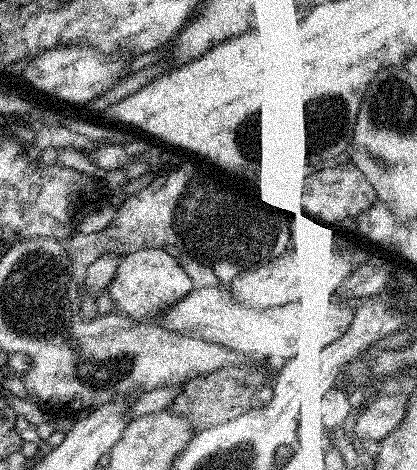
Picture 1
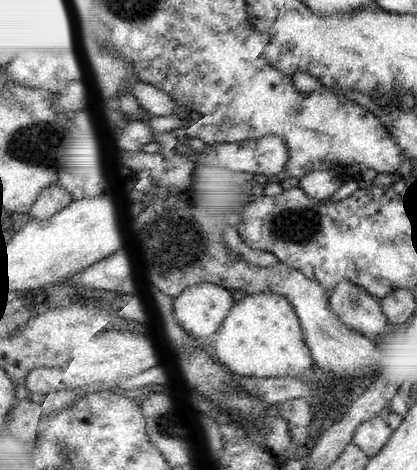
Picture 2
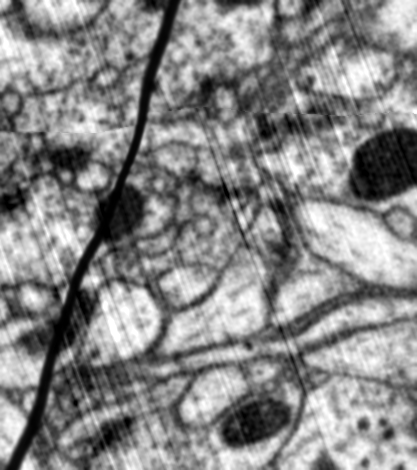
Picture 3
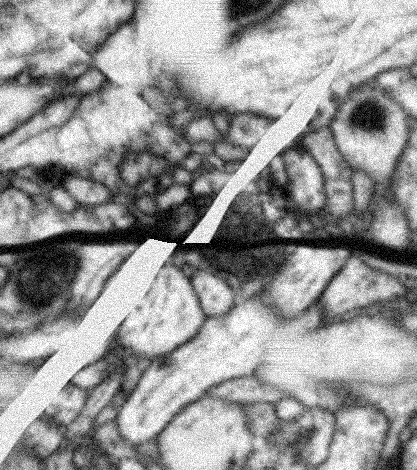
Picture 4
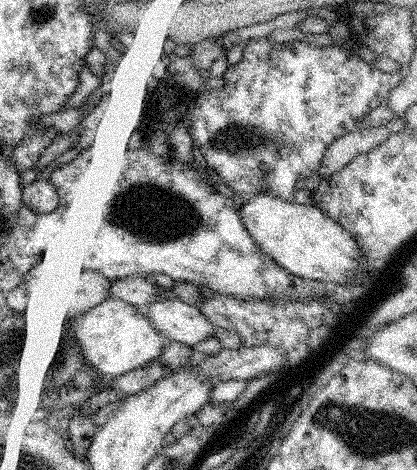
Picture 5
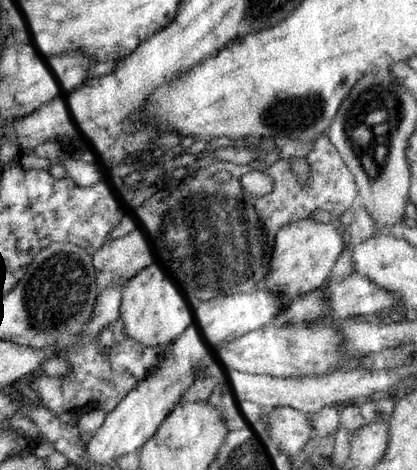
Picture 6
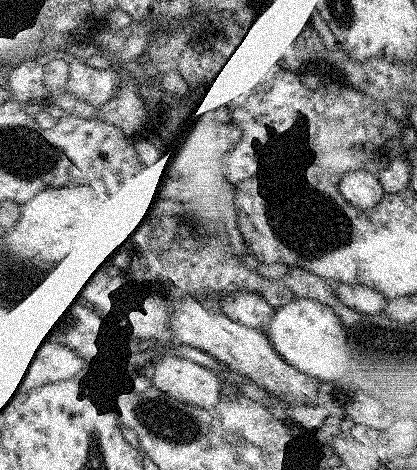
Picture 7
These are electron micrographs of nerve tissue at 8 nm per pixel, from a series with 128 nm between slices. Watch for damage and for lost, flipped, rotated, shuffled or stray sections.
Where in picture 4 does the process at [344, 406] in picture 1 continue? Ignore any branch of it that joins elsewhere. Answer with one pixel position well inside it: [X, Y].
[312, 435]

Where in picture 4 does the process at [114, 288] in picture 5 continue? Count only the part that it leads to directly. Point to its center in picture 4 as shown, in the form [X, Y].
[38, 288]

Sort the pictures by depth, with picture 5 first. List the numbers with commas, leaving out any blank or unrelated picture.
5, 7, 3, 2, 4, 6, 1

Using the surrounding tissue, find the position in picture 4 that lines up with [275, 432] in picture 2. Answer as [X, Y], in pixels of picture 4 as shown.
[128, 415]

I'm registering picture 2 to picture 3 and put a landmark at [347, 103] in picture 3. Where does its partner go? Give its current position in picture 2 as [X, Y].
[73, 92]

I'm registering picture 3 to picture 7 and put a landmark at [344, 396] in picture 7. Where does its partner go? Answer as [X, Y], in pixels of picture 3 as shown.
[83, 378]

